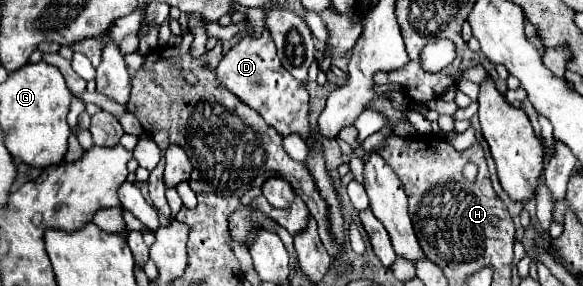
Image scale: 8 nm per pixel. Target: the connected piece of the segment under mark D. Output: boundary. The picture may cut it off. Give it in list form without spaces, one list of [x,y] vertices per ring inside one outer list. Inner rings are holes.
[[[265,30],[261,38],[253,38],[251,34],[245,34],[239,44],[235,44],[219,62],[217,70],[217,82],[219,86],[233,92],[237,98],[241,98],[247,106],[257,110],[263,120],[273,126],[281,136],[287,136],[291,132],[301,134],[307,138],[309,134],[309,94],[305,90],[305,84],[295,80],[287,70],[283,70],[281,60],[275,52],[275,42],[271,34]]]

